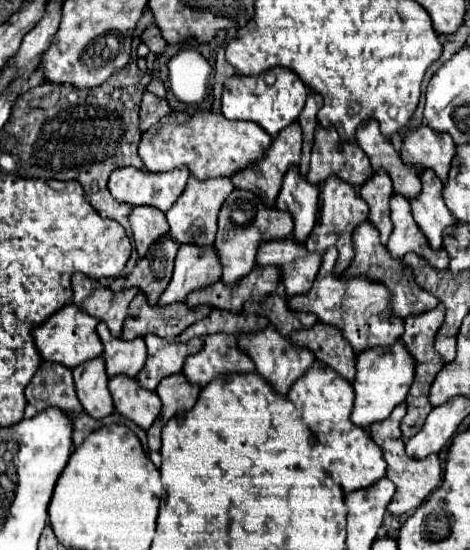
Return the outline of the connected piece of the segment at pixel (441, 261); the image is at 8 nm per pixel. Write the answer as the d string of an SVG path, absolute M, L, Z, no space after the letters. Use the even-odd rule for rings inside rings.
M401 196L391 198L391 220L393 220L393 234L387 242L387 250L391 258L401 260L407 252L415 252L423 260L427 260L437 270L447 270L449 256L445 250L431 250L427 240L423 238L421 230L413 222L409 200Z

